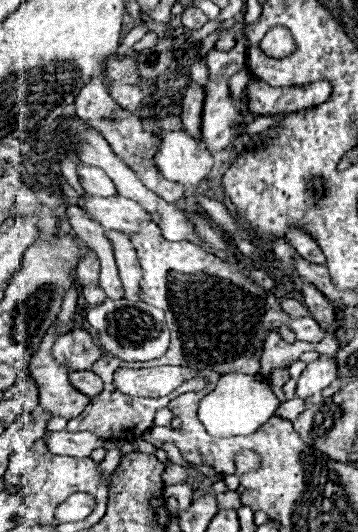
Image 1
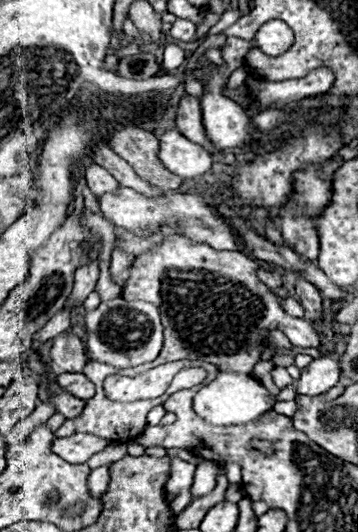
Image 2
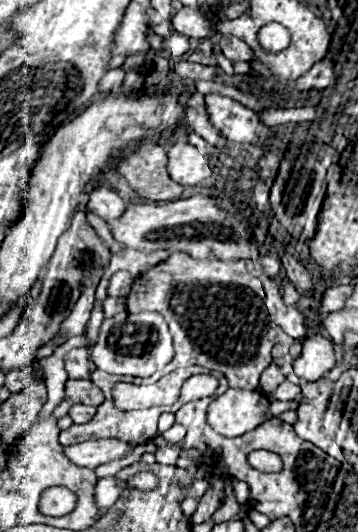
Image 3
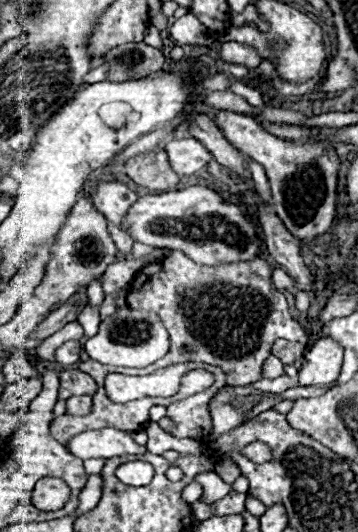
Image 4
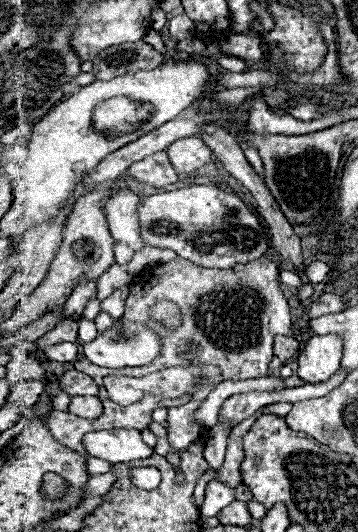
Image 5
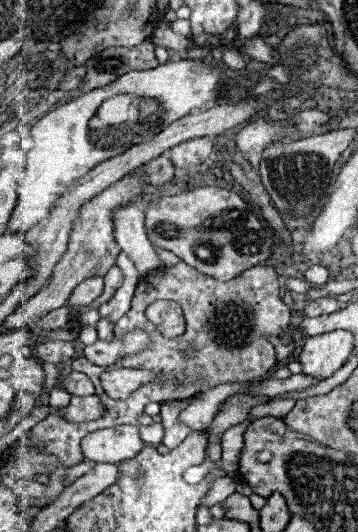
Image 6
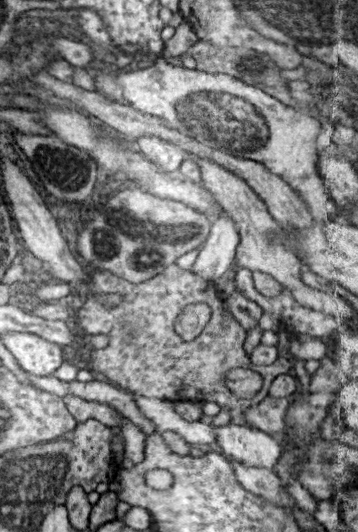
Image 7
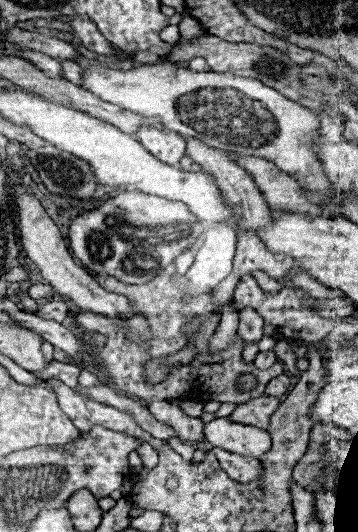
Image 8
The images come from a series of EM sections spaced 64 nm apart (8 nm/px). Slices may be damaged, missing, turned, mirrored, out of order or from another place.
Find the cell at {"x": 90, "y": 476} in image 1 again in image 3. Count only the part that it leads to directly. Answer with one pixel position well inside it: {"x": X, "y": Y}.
{"x": 38, "y": 462}

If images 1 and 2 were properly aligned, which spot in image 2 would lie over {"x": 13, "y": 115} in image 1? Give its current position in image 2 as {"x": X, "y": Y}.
{"x": 16, "y": 107}

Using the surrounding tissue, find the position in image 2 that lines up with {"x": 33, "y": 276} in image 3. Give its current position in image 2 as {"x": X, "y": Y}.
{"x": 28, "y": 267}

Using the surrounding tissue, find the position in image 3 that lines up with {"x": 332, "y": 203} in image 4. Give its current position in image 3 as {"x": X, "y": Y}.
{"x": 324, "y": 195}

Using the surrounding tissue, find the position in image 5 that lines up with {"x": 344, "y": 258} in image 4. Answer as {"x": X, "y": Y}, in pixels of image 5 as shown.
{"x": 342, "y": 254}

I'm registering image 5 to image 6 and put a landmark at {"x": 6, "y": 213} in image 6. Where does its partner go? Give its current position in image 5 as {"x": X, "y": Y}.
{"x": 3, "y": 209}

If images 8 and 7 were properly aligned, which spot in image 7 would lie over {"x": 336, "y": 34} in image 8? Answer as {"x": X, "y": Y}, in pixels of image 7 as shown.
{"x": 334, "y": 43}

